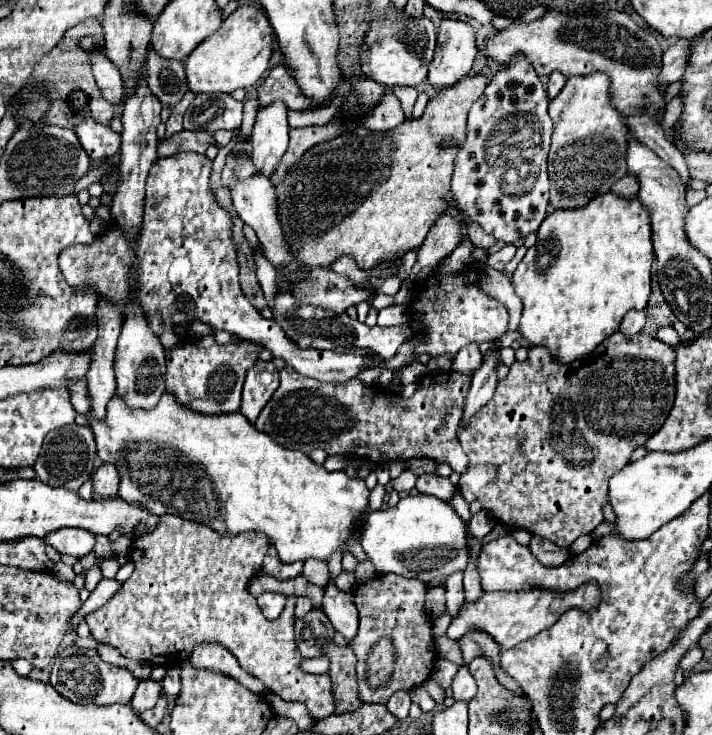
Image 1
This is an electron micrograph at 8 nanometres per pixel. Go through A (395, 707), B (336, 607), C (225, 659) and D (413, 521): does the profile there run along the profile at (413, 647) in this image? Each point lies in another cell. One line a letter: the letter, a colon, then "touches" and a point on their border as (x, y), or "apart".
A: touches (396, 692)
B: touches (358, 617)
C: apart
D: touches (403, 576)

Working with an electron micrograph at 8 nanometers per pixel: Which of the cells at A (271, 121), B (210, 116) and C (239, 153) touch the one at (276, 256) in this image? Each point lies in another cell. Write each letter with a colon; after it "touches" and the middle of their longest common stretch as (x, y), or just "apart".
A: touches (263, 175)
B: apart
C: touches (242, 179)

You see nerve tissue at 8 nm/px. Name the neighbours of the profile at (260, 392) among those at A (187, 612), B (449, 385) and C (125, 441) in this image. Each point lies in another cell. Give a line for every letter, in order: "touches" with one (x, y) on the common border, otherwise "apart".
A: apart
B: touches (271, 396)
C: touches (245, 417)

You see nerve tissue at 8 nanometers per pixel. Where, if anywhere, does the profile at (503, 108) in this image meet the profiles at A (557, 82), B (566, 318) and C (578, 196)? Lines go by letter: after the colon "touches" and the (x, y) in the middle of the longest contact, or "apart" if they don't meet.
A: touches (547, 93)
B: touches (541, 223)
C: touches (548, 152)

